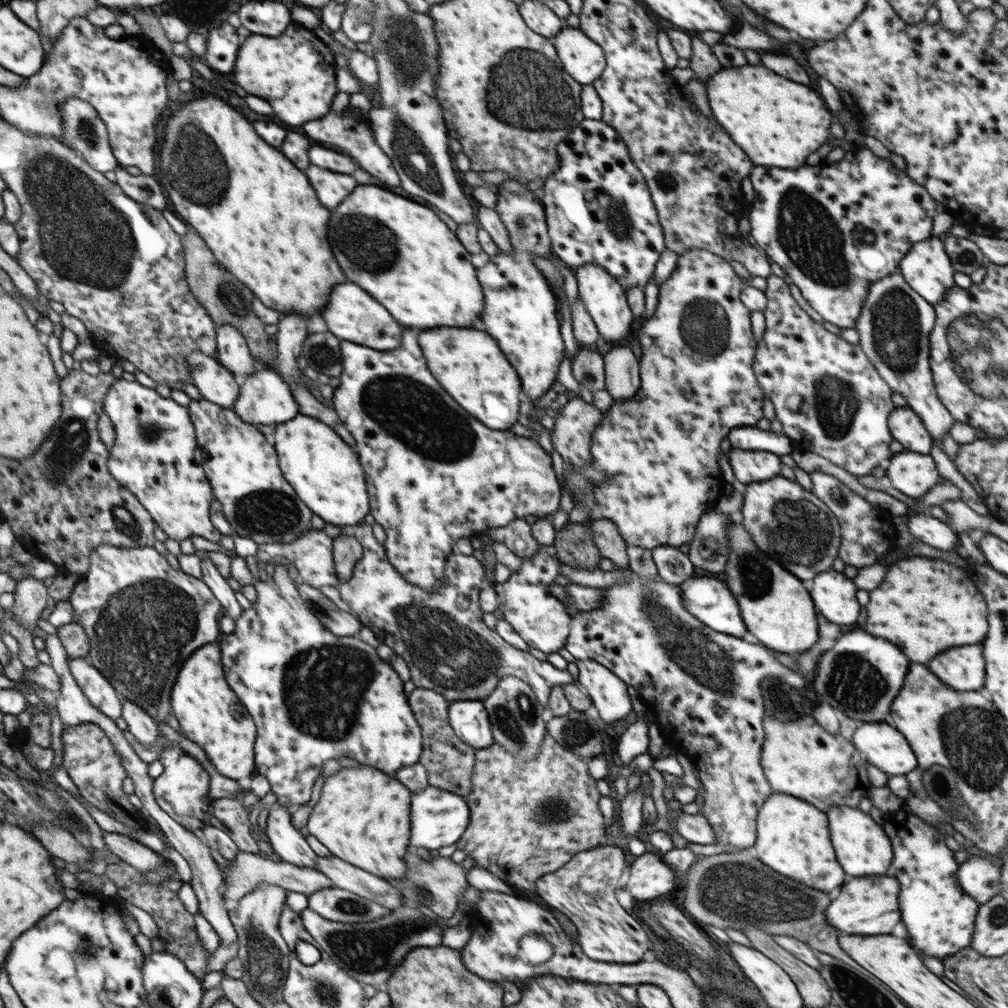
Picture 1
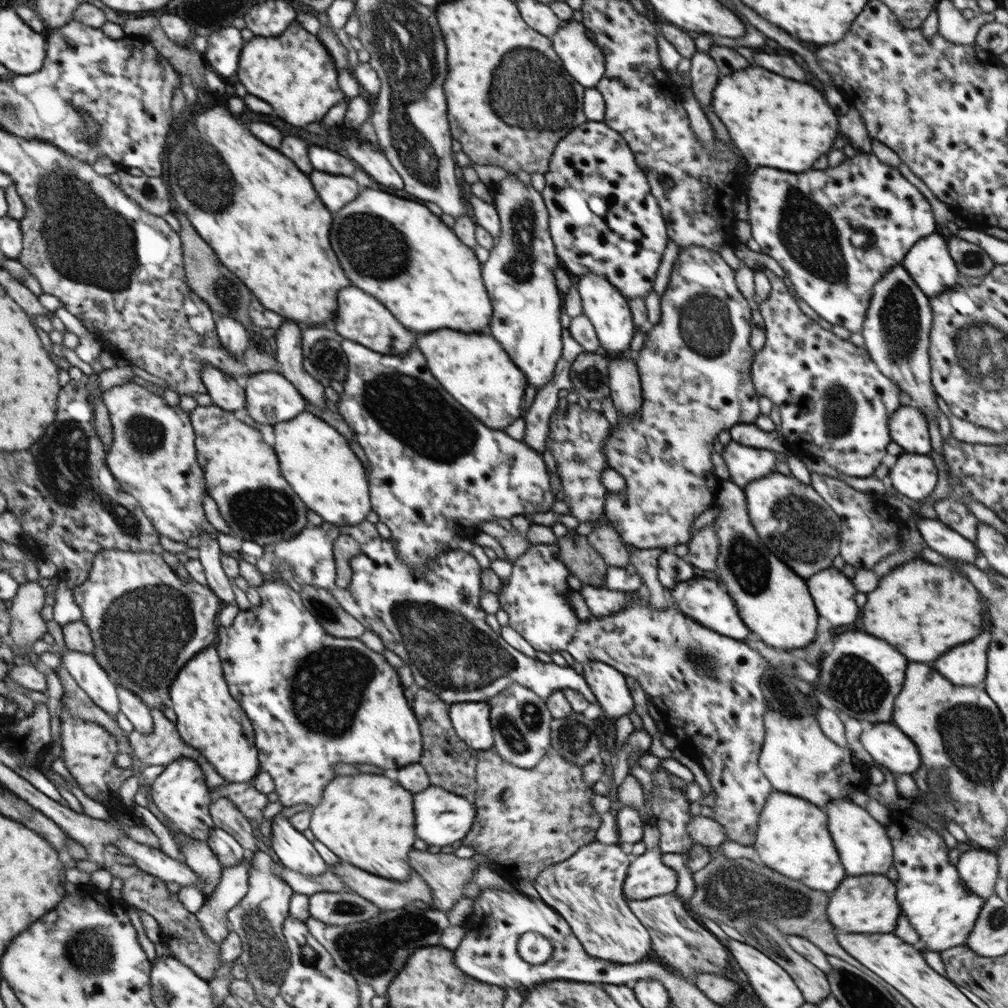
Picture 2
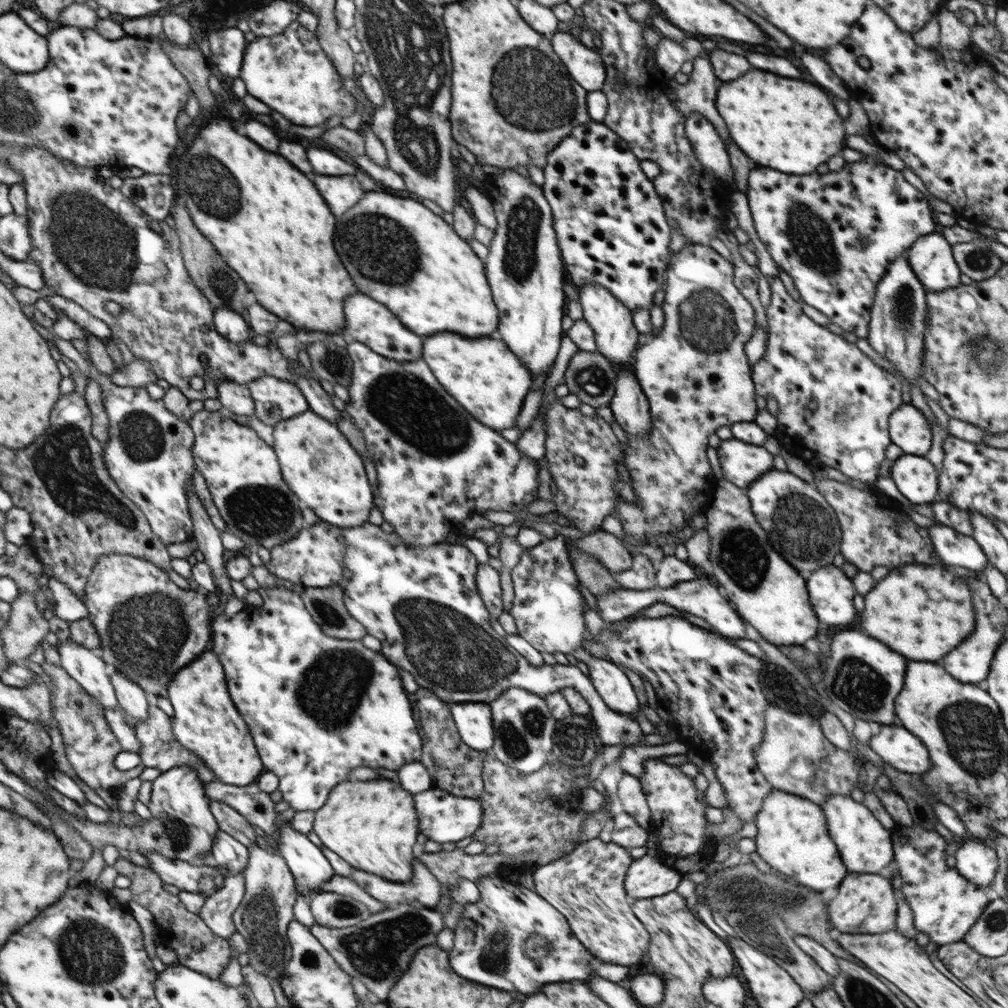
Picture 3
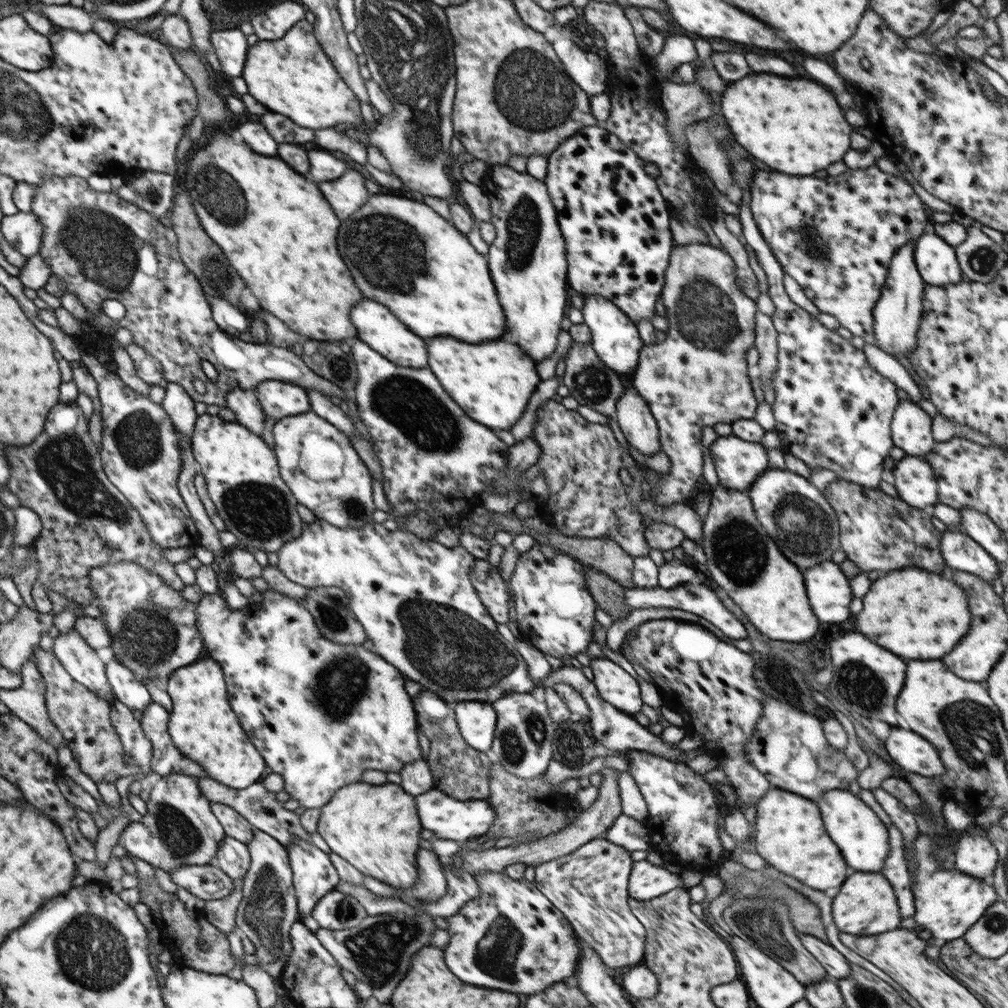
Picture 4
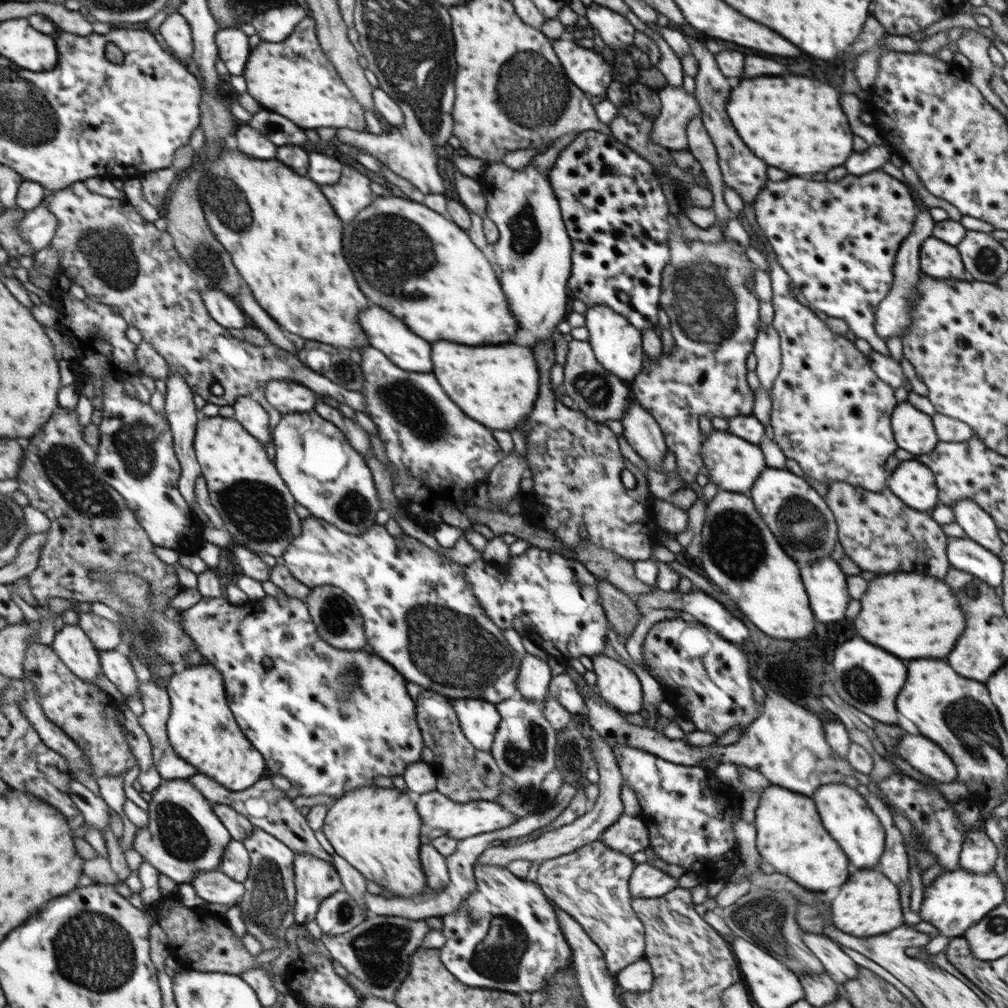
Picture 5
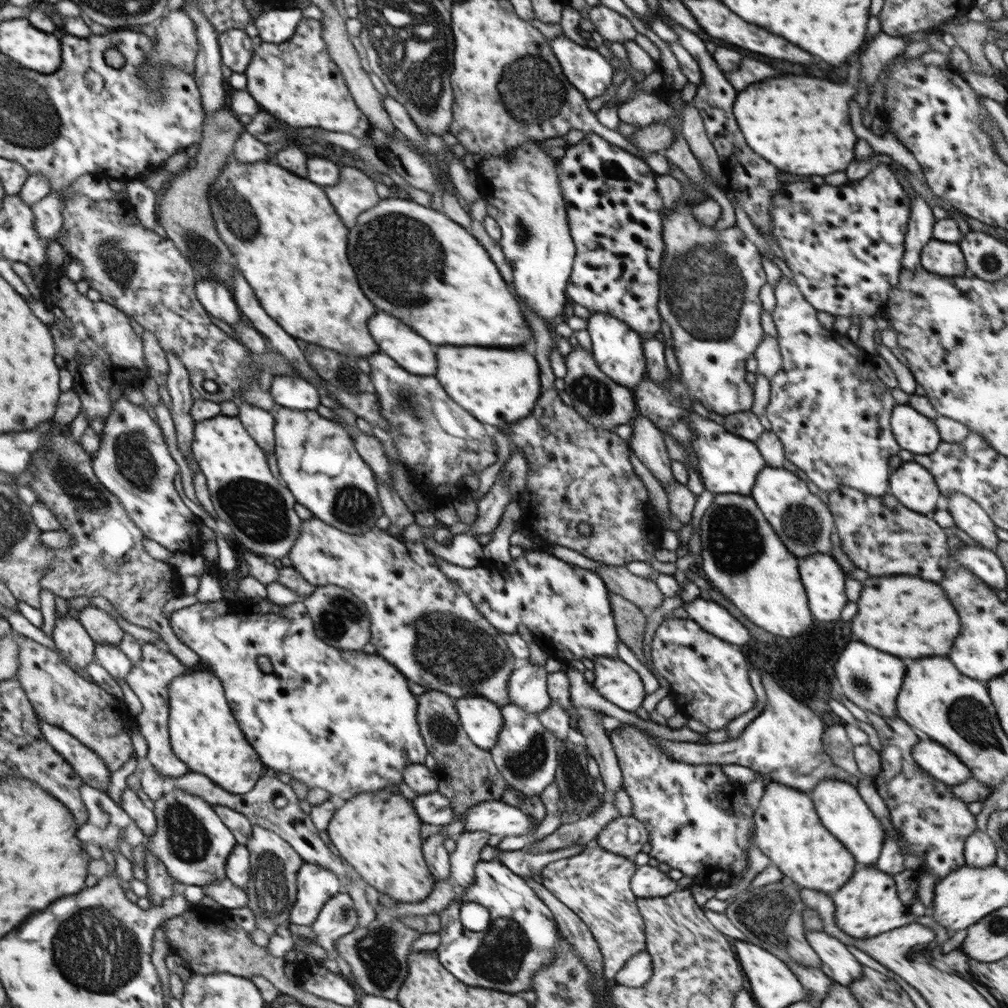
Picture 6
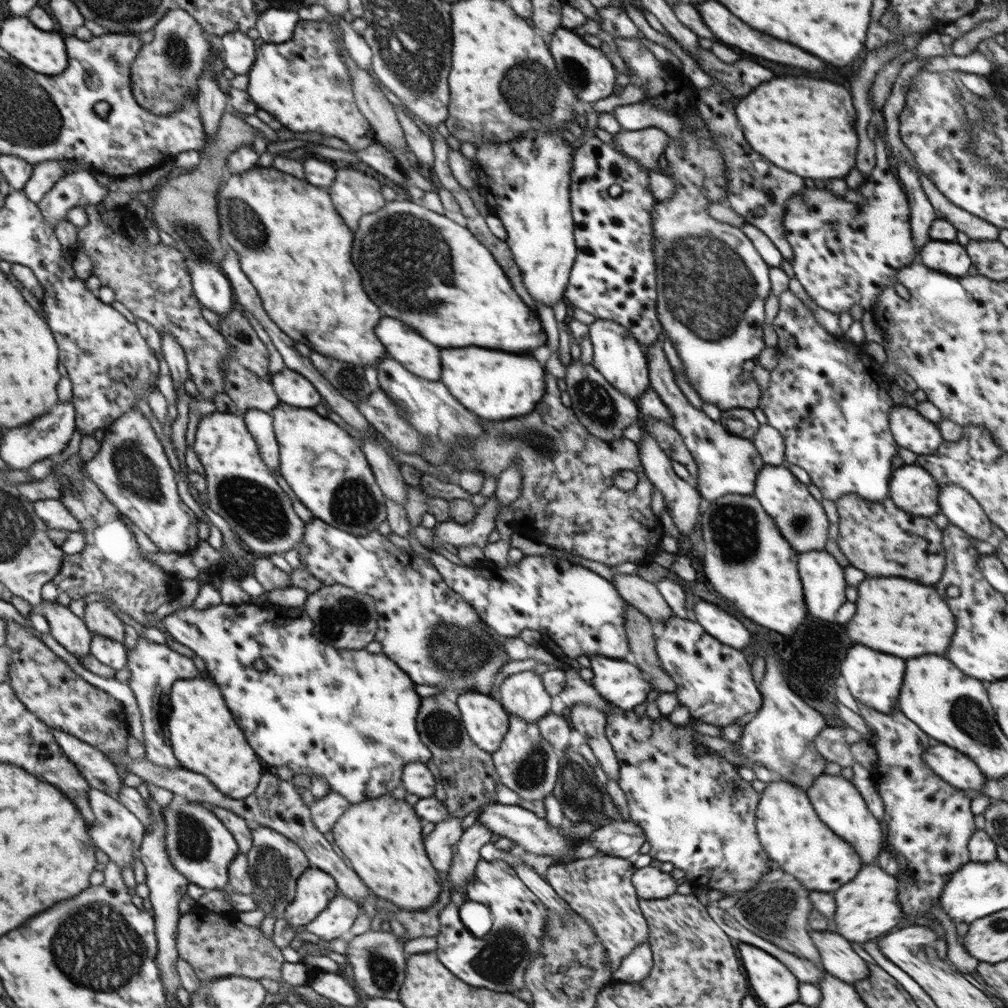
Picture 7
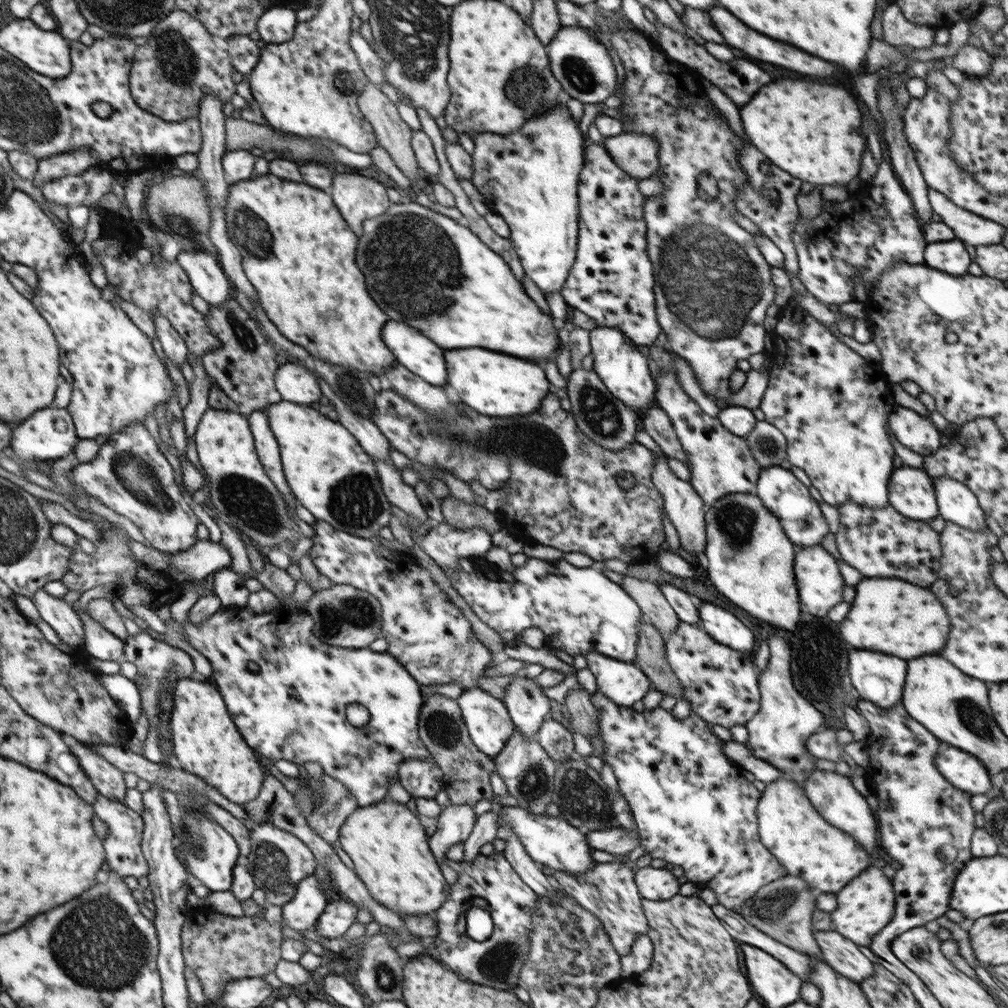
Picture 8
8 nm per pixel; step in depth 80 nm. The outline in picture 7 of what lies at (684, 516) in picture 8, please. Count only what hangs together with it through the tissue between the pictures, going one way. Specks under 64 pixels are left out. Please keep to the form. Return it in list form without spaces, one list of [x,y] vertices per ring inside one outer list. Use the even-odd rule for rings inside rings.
[[[641,422],[640,427],[643,431],[643,438],[640,443],[636,443],[639,446],[641,452],[641,461],[643,467],[645,468],[646,476],[648,480],[662,492],[664,496],[664,502],[666,502],[666,508],[669,512],[676,528],[684,534],[684,536],[688,536],[690,532],[695,530],[697,526],[700,526],[698,522],[701,514],[700,514],[700,505],[701,494],[697,490],[696,487],[693,487],[691,484],[688,484],[685,480],[682,480],[673,469],[671,458],[666,456],[666,453],[660,448],[656,439],[646,431],[646,426],[644,426]]]

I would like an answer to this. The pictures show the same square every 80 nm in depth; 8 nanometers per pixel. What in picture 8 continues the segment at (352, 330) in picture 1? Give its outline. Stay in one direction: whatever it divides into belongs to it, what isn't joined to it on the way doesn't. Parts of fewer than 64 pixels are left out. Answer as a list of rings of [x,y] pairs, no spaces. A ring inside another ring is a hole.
[[[390,320],[384,326],[382,336],[384,336],[384,344],[392,348],[390,352],[397,363],[416,373],[428,384],[434,386],[446,384],[448,374],[446,374],[444,350],[432,344],[432,340],[428,340],[414,328],[394,320]]]

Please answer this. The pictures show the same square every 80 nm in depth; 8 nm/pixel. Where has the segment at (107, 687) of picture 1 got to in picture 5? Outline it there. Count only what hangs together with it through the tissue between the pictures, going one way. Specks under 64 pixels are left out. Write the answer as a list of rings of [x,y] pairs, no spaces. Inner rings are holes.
[[[64,625],[56,631],[51,647],[74,675],[98,686],[97,674],[101,672],[99,650],[80,625]]]

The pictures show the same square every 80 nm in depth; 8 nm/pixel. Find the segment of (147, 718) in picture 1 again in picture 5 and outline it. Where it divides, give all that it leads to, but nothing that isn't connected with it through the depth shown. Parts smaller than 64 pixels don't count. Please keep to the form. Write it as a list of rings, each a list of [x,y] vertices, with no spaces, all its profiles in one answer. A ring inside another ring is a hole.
[[[110,649],[99,654],[101,672],[119,688],[124,696],[136,696],[141,700],[137,690],[140,681],[134,673],[133,666],[127,654],[120,649]]]

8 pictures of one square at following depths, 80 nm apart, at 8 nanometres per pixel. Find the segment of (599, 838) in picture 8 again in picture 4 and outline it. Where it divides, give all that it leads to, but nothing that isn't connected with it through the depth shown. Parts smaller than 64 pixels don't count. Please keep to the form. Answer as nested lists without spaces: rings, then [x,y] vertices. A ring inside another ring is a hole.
[[[626,814],[616,818],[608,830],[607,839],[630,854],[634,851],[647,851],[651,846],[651,839],[645,824]]]

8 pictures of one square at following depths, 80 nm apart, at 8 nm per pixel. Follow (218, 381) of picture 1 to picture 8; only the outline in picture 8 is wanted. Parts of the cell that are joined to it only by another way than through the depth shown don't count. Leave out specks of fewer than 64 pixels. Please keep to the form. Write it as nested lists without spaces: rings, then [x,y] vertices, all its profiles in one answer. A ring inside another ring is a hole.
[[[254,411],[247,416],[248,426],[255,441],[255,449],[268,478],[276,485],[276,488],[284,497],[287,509],[295,514],[297,498],[291,491],[283,473],[279,444],[270,429],[268,417],[263,411]]]

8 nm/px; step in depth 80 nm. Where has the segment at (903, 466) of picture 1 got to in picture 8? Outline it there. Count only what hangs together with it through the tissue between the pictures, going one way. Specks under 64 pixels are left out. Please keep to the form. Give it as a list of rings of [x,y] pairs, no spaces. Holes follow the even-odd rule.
[[[897,468],[889,480],[889,504],[912,520],[930,521],[939,516],[933,478],[922,468]]]

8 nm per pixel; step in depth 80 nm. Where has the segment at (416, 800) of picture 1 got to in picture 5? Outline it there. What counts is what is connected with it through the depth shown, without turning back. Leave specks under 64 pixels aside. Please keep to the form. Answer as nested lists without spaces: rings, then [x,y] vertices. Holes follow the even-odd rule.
[[[440,790],[421,795],[416,802],[416,809],[421,821],[428,826],[446,831],[446,836],[462,840],[470,836],[478,836],[486,832],[500,831],[516,822],[516,816],[506,812],[496,801],[471,801],[466,804],[456,803],[441,794]]]

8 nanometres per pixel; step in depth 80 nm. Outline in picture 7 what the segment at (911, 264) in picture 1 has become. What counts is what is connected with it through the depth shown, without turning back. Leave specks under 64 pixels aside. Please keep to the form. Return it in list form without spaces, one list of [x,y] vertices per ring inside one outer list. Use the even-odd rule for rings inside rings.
[[[930,240],[920,250],[920,262],[950,276],[966,276],[972,265],[967,250],[957,241]]]

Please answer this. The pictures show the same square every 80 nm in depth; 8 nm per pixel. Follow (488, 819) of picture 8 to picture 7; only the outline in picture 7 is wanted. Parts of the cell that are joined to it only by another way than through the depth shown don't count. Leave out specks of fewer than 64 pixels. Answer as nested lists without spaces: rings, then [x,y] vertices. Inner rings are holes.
[[[474,823],[465,830],[457,843],[458,852],[451,860],[452,867],[448,870],[453,890],[462,888],[465,882],[471,879],[481,859],[481,849],[485,844],[490,843],[492,835],[488,827],[482,823]]]

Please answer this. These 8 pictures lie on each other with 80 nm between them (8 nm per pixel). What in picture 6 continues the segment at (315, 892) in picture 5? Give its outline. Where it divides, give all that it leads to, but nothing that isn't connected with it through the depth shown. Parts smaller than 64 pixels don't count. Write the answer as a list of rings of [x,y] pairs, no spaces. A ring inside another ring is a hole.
[[[304,861],[297,874],[297,895],[290,924],[311,925],[326,902],[340,892],[340,881],[331,870]]]

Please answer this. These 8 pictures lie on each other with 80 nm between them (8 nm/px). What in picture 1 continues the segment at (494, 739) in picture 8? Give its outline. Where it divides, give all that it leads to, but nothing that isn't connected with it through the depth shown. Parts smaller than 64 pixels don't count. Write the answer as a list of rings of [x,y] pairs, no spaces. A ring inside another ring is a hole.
[[[453,701],[449,706],[449,723],[457,737],[473,749],[495,743],[488,711],[483,701]]]

